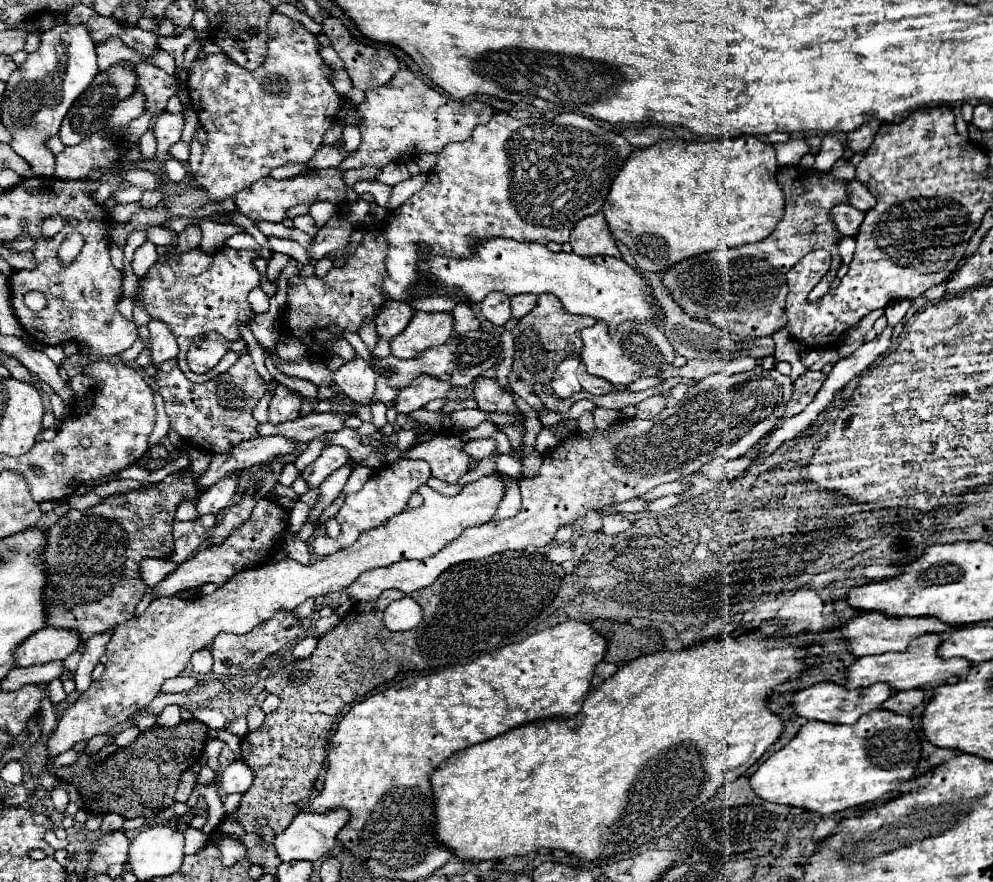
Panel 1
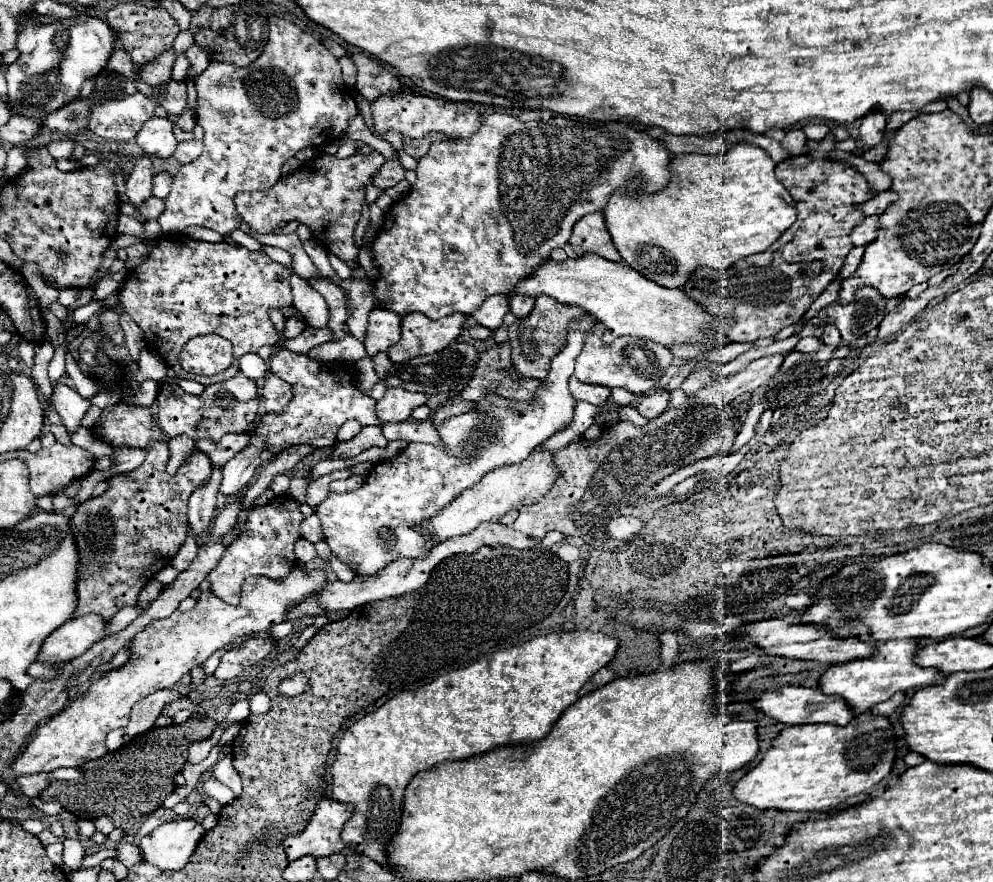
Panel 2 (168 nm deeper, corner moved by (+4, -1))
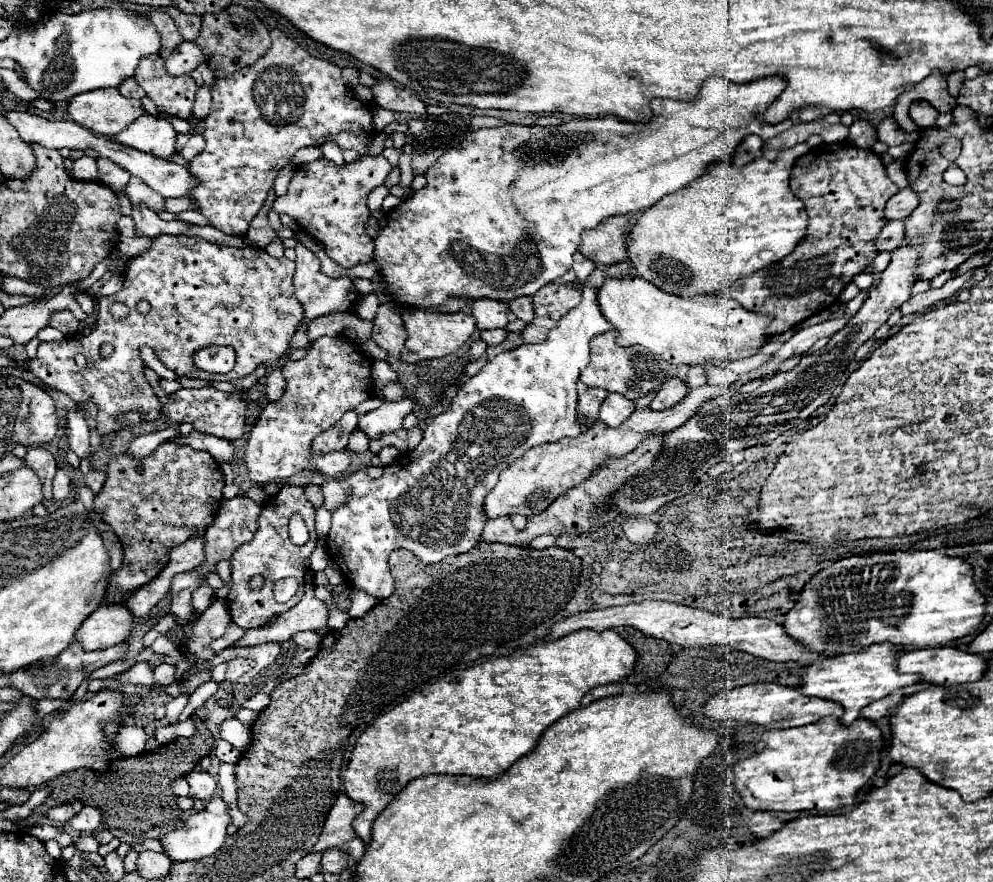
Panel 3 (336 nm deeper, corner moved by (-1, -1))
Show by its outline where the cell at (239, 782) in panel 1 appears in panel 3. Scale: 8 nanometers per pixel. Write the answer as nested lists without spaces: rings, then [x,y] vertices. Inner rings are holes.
[[[192,772],[186,776],[190,784],[190,796],[198,800],[210,800],[216,794],[216,780],[208,772]]]

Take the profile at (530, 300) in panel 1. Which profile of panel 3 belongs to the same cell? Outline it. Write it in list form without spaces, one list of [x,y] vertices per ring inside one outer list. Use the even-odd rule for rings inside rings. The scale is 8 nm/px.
[[[520,296],[518,300],[510,300],[508,306],[510,306],[510,310],[512,310],[520,320],[532,322],[532,318],[534,318],[534,304],[532,304],[532,298]]]

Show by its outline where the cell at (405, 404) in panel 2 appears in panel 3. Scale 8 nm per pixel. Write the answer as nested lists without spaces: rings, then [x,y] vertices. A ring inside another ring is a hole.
[[[408,396],[396,402],[384,400],[380,408],[360,416],[358,428],[364,430],[368,438],[378,438],[380,434],[388,434],[402,428],[402,422],[408,414],[412,414],[412,408],[414,408],[414,400]]]

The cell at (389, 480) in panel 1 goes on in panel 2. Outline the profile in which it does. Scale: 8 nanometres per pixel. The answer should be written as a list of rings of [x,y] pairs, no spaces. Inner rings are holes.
[[[589,312],[569,322],[567,344],[551,358],[551,370],[529,404],[487,392],[477,400],[475,410],[439,424],[441,446],[411,442],[393,460],[375,464],[361,488],[341,494],[329,492],[315,512],[333,554],[359,576],[373,576],[397,558],[425,558],[435,544],[423,538],[415,526],[437,516],[457,494],[477,484],[487,472],[523,462],[535,446],[571,424],[577,402],[567,382],[573,374],[575,356],[579,356],[585,344],[585,334],[593,332],[595,324],[597,320]],[[383,528],[393,532],[393,542],[379,538],[379,530]]]

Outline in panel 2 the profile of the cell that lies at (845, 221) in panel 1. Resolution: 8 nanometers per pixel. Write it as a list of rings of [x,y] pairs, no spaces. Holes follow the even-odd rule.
[[[867,216],[867,220],[863,220],[863,224],[859,224],[857,228],[853,228],[851,232],[851,240],[855,246],[867,246],[873,240],[877,240],[877,230],[879,230],[879,218],[877,216]]]

